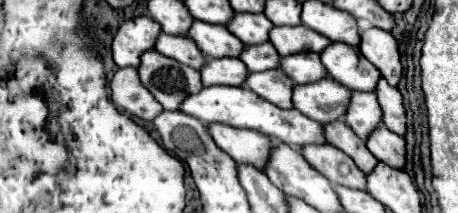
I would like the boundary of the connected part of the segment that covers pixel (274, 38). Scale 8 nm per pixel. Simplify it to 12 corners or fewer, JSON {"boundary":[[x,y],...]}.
{"boundary":[[274,26],[270,42],[280,56],[320,54],[328,38],[300,26]]}

